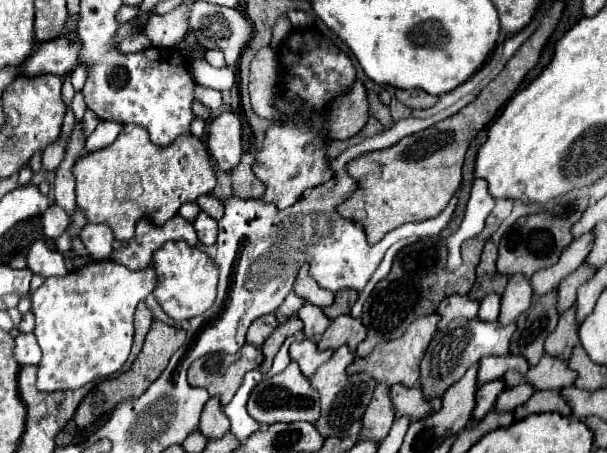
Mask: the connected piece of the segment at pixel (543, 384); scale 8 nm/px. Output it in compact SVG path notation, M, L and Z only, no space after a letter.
M544 355L536 367L528 369L528 373L524 377L518 375L516 371L510 371L502 379L506 383L506 389L516 387L520 383L530 383L534 387L534 391L546 391L546 389L572 387L576 373L568 369L566 361L562 361L558 357Z

